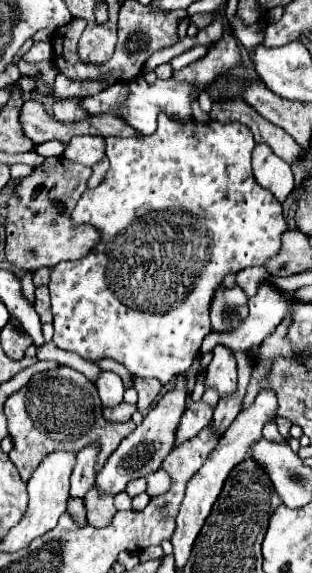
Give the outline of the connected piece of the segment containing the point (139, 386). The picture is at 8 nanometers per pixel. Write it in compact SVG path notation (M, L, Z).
M134 377L134 389L138 391L138 411L140 413L146 413L148 407L154 403L156 395L160 393L162 385L156 381L156 379L140 379L140 377Z

